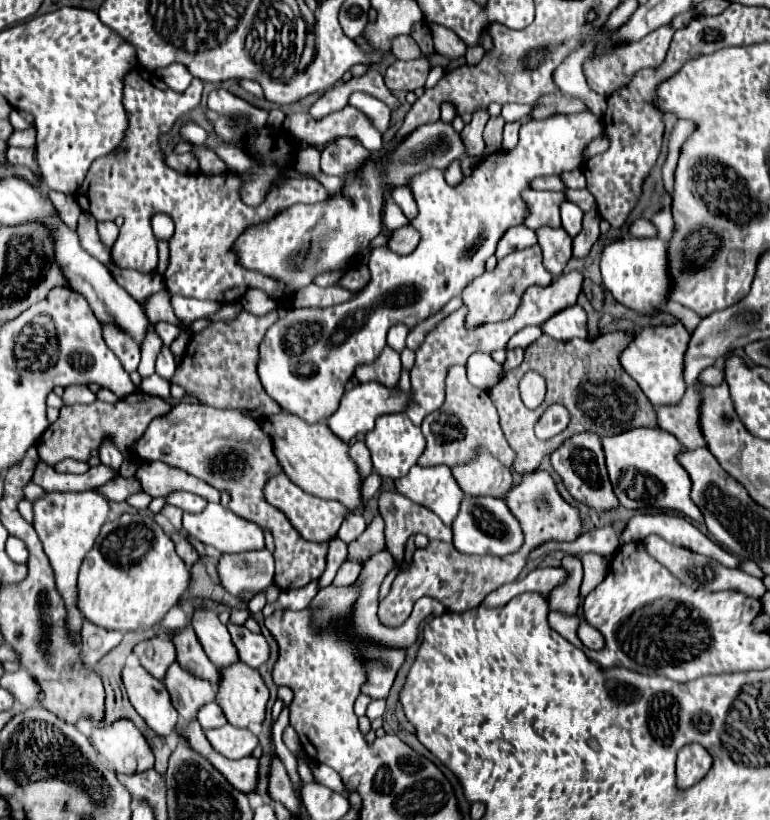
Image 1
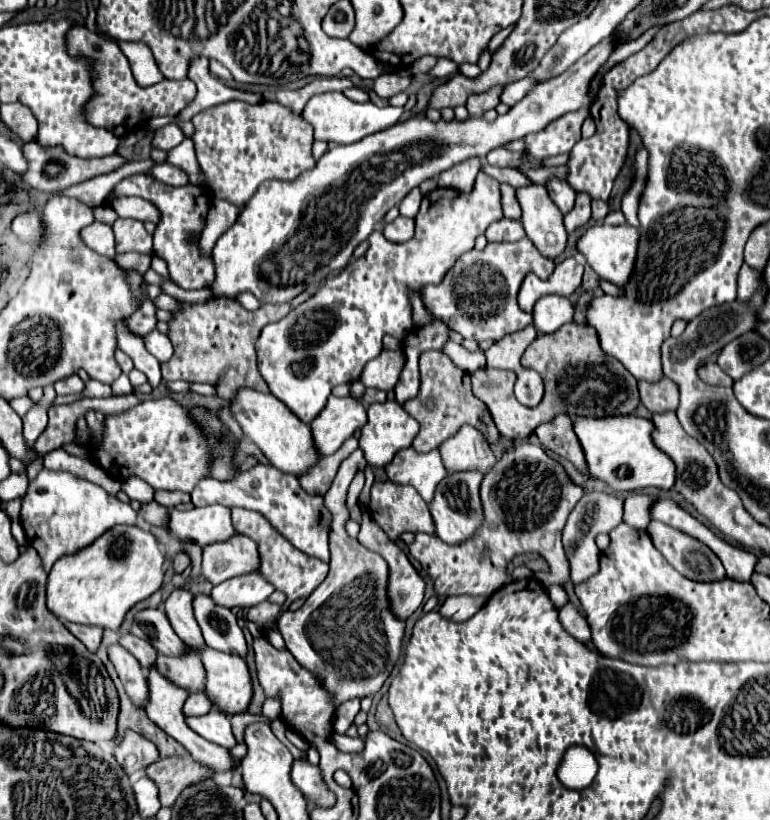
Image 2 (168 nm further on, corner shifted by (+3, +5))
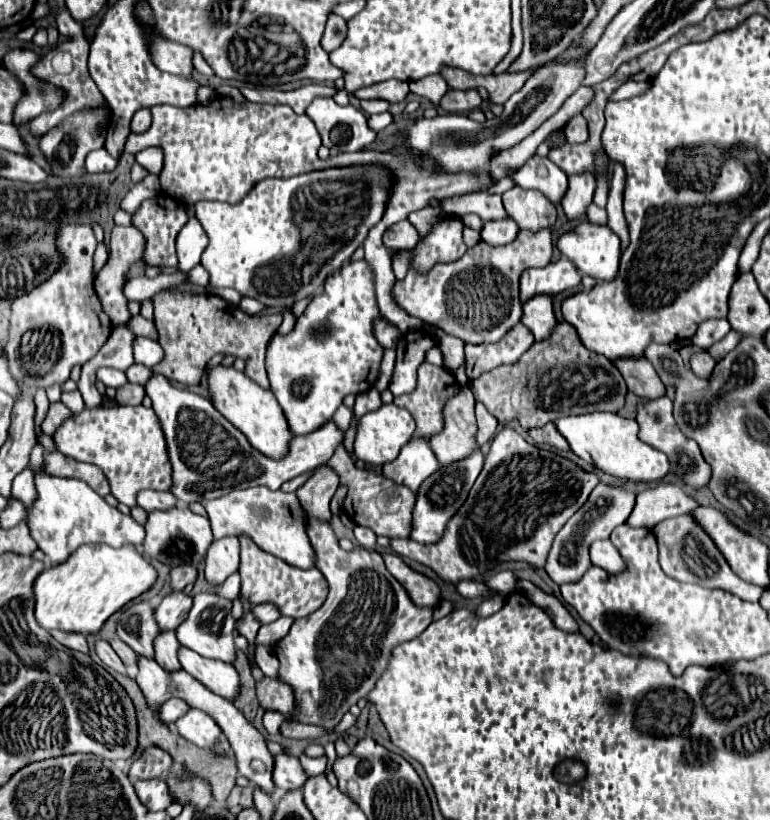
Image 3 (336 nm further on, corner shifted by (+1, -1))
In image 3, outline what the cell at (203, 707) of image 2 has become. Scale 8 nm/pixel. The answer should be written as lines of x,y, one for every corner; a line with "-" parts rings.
173,698
173,700
167,700
167,702
161,706
159,718
165,720
167,724
173,724
173,722
177,722
181,716
185,716
187,712
189,712
189,704
185,704
185,702
179,700
179,698

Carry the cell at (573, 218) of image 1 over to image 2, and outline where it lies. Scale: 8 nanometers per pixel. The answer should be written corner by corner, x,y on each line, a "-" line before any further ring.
549,178
549,180
545,182
545,186
547,186
547,192
549,192
551,200
555,202
555,206
557,206
563,214
567,214
567,212
571,210
571,206
575,204
575,190
571,190
569,182
559,180
559,178

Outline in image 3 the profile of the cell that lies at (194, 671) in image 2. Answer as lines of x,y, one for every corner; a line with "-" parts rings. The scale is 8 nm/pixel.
161,632
155,640
155,662
169,672
177,672
181,670
177,652
179,652
181,644
175,636
175,632

